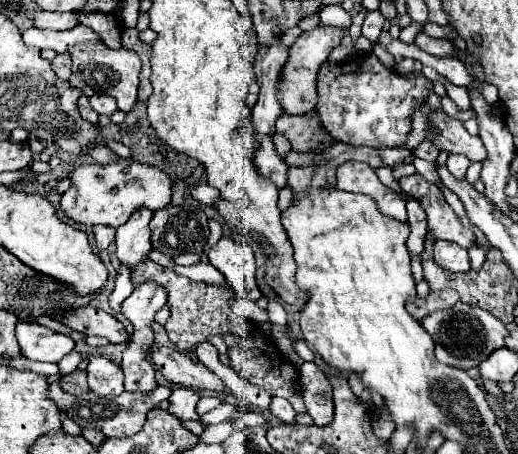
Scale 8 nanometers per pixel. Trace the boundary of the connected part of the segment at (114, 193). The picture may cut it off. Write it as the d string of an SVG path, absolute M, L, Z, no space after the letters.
M119 159L109 165L87 163L77 167L71 173L71 189L61 197L61 209L65 215L77 223L85 225L123 225L133 211L137 209L151 209L161 211L171 205L171 179L165 171L157 167L149 167L131 159Z

